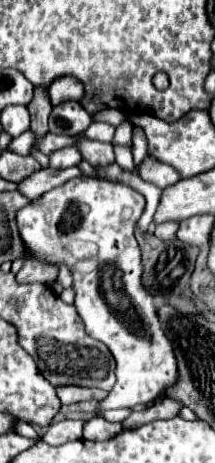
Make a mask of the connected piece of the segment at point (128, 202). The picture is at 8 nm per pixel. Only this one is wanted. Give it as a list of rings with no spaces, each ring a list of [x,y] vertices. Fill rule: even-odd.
[[[83,176],[49,190],[47,194],[43,194],[41,198],[33,200],[29,206],[17,212],[19,234],[29,250],[29,258],[37,258],[49,264],[67,264],[67,268],[73,274],[75,306],[85,322],[87,334],[95,340],[101,340],[111,350],[117,362],[117,382],[109,396],[101,402],[101,410],[133,408],[137,404],[147,404],[157,394],[165,394],[165,386],[177,382],[177,360],[173,356],[167,336],[159,326],[153,298],[145,292],[141,284],[141,252],[133,236],[133,230],[143,210],[145,198],[131,186]]]

